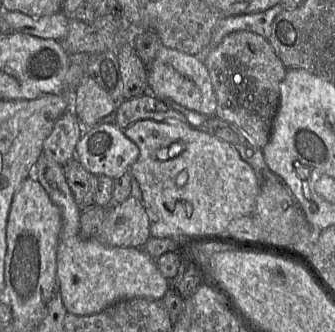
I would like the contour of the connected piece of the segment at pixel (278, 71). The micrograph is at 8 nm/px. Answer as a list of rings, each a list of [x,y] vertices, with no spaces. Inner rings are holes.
[[[250,31],[233,32],[208,55],[204,64],[217,98],[216,116],[236,125],[263,149],[270,139],[280,103],[280,84],[287,73],[268,39]]]

